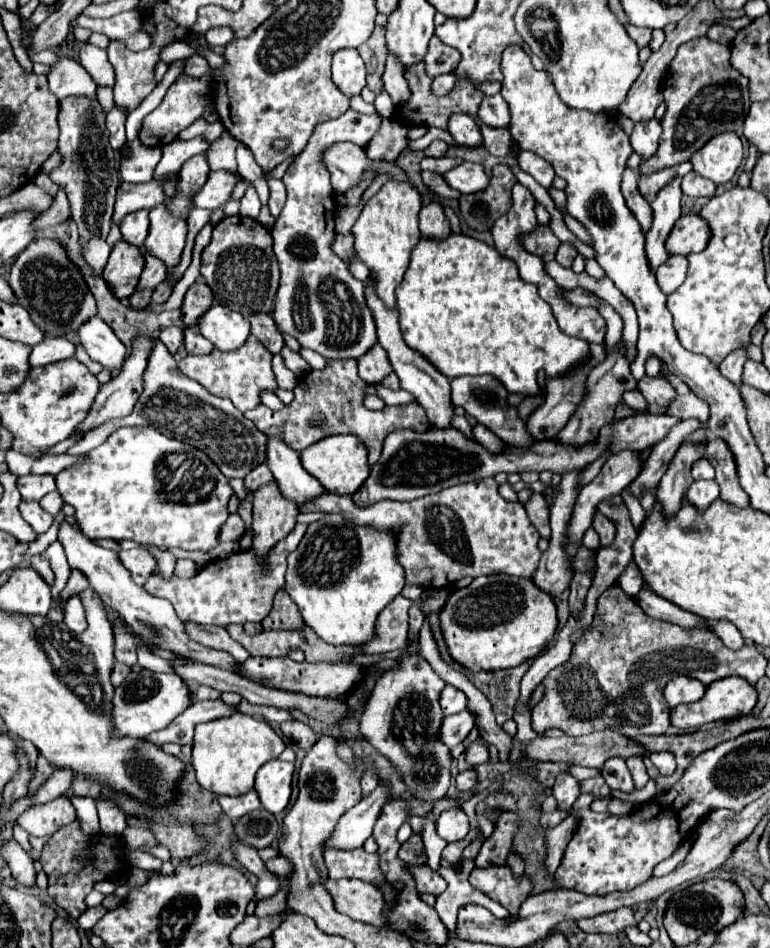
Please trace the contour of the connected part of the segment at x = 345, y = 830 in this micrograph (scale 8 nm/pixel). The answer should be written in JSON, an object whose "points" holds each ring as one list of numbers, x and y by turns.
{"points":[[380,786,370,796,362,798,352,810,348,810,334,828,334,834,324,842,322,852,328,848,336,850,356,850,372,834,376,818,382,810,382,804,388,798,388,788]]}

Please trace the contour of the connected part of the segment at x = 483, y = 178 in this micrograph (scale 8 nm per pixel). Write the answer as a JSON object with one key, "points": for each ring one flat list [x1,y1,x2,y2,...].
{"points":[[462,162,460,166,448,170,444,174,444,178,452,188,456,188,462,194,474,194,474,192,486,188,490,182,488,174,484,172,484,166,472,164,472,162]]}

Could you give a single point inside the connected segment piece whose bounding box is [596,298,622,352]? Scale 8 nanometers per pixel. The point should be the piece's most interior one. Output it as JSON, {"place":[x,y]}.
{"place":[614,322]}

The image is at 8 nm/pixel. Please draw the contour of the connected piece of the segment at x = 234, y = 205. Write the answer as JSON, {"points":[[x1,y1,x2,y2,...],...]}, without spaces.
{"points":[[216,170,210,172,208,182,194,196,194,206,216,210,220,208,226,216,240,212,240,200,232,198,232,190,238,182,238,174,232,170]]}

